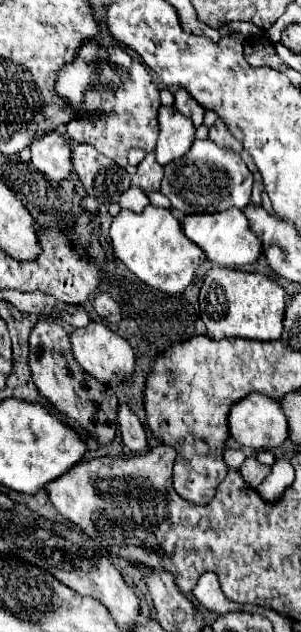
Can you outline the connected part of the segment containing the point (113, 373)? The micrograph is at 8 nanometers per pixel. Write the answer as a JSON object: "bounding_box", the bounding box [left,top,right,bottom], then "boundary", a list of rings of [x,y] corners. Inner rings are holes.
{"bounding_box":[71,322,135,384],"boundary":[[[89,322],[85,328],[77,328],[71,334],[71,346],[73,346],[75,360],[83,366],[83,370],[87,370],[99,382],[119,384],[119,382],[125,382],[127,378],[131,378],[131,374],[135,370],[135,354],[133,354],[131,344],[125,338],[121,338],[119,334],[111,332],[101,322]]]}

